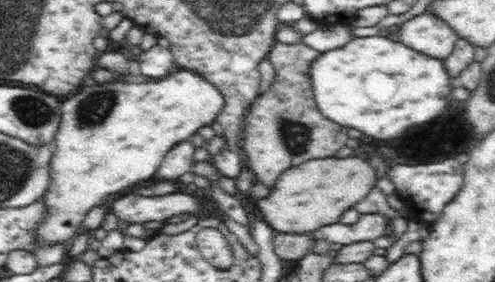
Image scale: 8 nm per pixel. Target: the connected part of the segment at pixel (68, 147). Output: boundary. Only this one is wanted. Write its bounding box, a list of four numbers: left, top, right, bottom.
[34,69,226,250]

